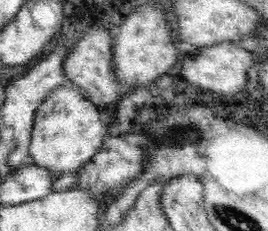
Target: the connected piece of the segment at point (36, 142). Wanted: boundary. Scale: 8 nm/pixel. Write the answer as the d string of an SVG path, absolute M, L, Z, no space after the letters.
M66 82L58 86L37 107L29 146L32 162L50 170L50 174L54 176L54 179L59 178L63 173L78 171L92 159L93 155L100 151L112 120L111 111L105 107L100 108L95 103L84 98L80 87L76 84Z

